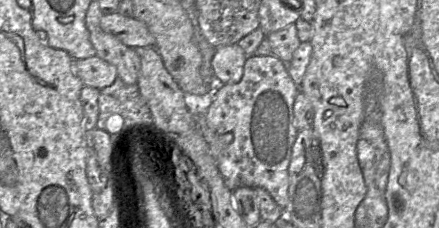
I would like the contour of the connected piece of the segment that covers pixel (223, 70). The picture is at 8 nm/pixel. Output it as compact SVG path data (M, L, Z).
M238 44L216 48L212 58L212 68L216 82L218 84L238 83L243 76L247 57Z

